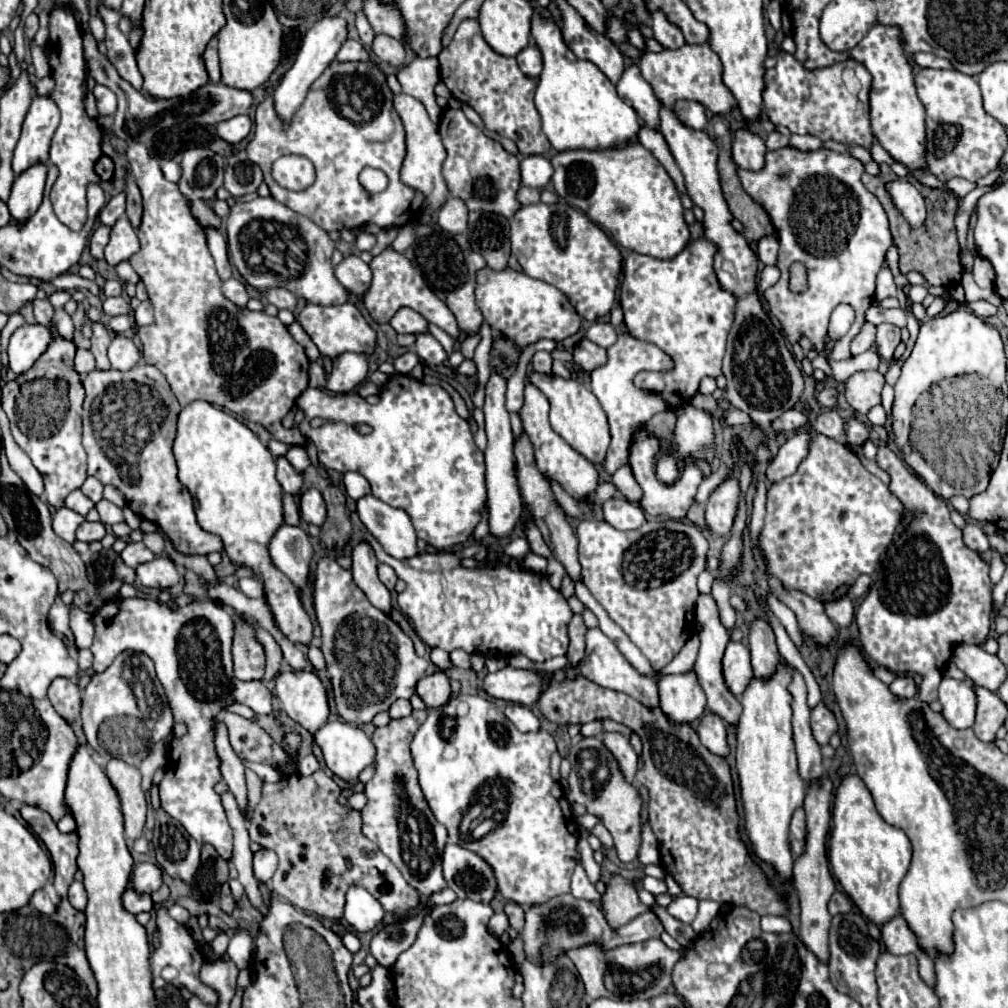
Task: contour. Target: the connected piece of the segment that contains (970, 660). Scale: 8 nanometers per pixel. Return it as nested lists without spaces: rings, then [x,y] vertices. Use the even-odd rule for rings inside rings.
[[[959,645],[953,651],[953,661],[975,685],[989,691],[997,691],[1007,677],[999,657],[987,653],[981,645]]]

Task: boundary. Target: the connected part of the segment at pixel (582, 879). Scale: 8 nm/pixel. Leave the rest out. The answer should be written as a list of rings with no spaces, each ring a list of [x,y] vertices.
[[[577,865],[575,875],[571,879],[571,895],[577,899],[587,899],[587,901],[601,902],[601,893],[597,893],[595,885],[587,879],[585,871],[581,865]]]

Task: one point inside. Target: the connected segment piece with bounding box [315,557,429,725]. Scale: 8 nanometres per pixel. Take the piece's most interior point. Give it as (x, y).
(372, 663)

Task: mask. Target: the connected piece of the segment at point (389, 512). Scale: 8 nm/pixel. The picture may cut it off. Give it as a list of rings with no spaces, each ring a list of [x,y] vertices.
[[[373,495],[357,501],[357,513],[371,535],[395,559],[417,555],[417,535],[409,515],[403,509],[393,509]]]

